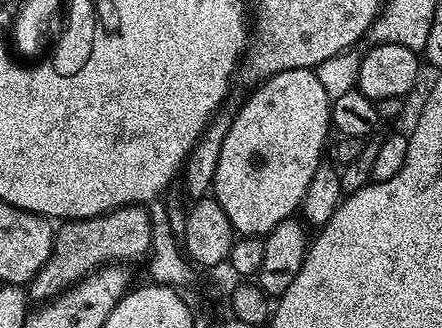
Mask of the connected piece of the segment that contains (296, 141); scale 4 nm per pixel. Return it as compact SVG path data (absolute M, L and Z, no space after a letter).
M306 67L305 69L285 69L281 73L271 75L254 88L255 91L239 107L239 112L231 115L229 133L225 133L225 141L221 141L221 157L217 161L217 173L215 174L215 185L213 198L219 202L221 209L225 209L225 217L233 225L236 233L243 237L266 237L268 233L281 221L292 218L302 208L305 189L309 189L309 181L313 181L313 173L317 173L320 163L324 162L323 146L327 143L327 131L332 130L331 125L331 98L325 93L321 86L318 70Z

